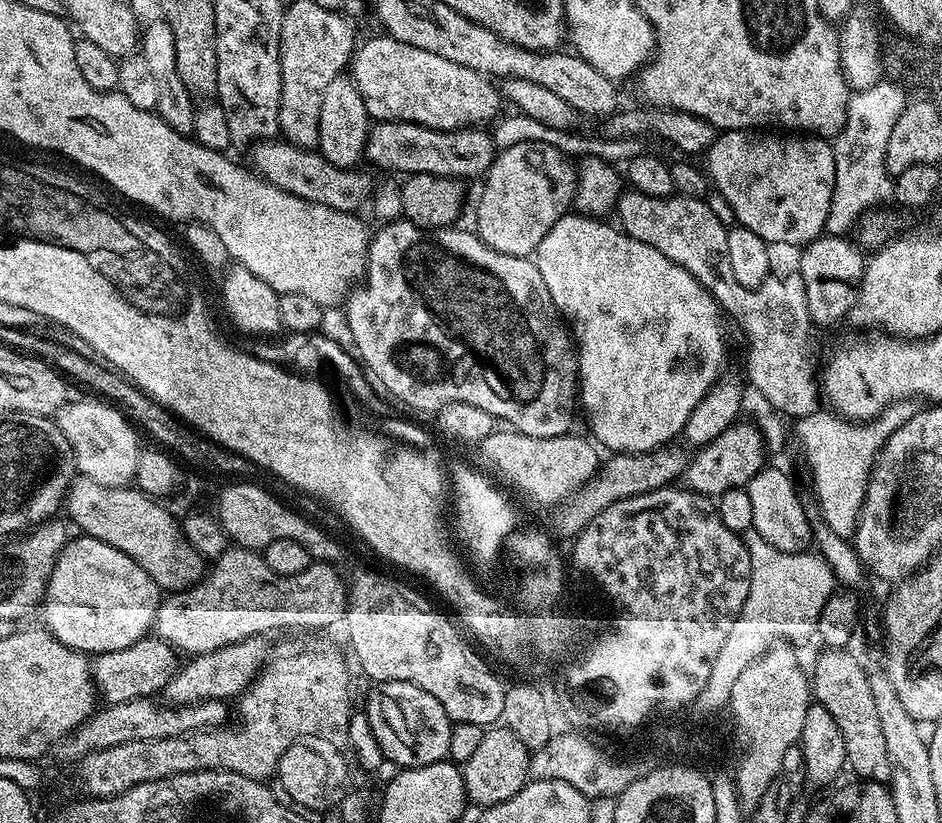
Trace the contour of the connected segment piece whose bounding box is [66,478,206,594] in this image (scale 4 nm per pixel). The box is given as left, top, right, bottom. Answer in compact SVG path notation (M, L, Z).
M76 478L66 497L66 513L67 519L73 525L76 523L83 535L98 538L114 546L114 550L122 550L122 554L134 558L134 562L150 574L157 588L171 594L191 588L204 579L206 560L184 537L181 521L175 520L160 504L163 503L159 499L148 496L136 486L115 488Z

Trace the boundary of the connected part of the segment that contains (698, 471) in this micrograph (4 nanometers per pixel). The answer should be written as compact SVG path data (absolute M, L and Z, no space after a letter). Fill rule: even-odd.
M737 422L724 431L714 440L714 442L701 447L688 461L688 469L683 474L682 484L689 492L697 492L700 496L709 498L718 498L722 494L726 494L726 490L731 488L745 487L750 478L754 478L754 474L758 474L766 466L766 447L763 431L752 424L744 424L745 422Z

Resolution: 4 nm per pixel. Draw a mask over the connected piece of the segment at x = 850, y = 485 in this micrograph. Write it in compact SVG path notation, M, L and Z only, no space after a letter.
M898 400L885 412L872 420L857 422L845 420L831 410L821 410L801 416L795 421L794 436L800 439L800 448L804 451L804 460L808 463L808 472L812 475L812 492L816 495L821 516L826 520L834 534L845 538L855 537L856 523L864 505L864 495L868 489L868 479L876 457L884 444L910 418L916 415L917 405L911 400Z

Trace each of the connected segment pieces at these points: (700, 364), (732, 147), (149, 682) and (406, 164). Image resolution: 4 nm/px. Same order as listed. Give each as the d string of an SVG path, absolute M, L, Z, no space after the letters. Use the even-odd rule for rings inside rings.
M564 214L554 222L554 226L542 238L542 242L536 247L534 263L542 274L542 282L546 282L546 290L550 290L550 298L554 306L559 310L561 317L566 321L570 329L570 335L576 349L576 367L578 369L578 400L582 405L582 412L588 415L588 424L592 427L591 435L601 445L605 444L612 454L635 454L638 452L653 452L656 448L662 448L673 443L672 440L681 435L688 419L694 414L694 408L702 402L702 398L708 395L716 387L721 379L720 371L724 368L724 359L728 356L728 348L724 345L724 320L725 313L718 301L700 285L682 266L670 262L666 254L658 254L654 246L646 246L646 242L638 242L620 231L615 223L604 224L603 219L583 214Z
M728 130L723 134L717 135L716 141L712 143L712 147L706 153L706 171L711 187L720 191L720 196L726 203L732 207L732 212L737 216L739 223L743 227L754 230L754 234L758 234L769 245L776 244L797 244L803 246L809 244L817 236L824 232L824 227L828 221L828 215L832 209L832 195L834 194L834 154L832 153L831 143L827 139L817 138L811 134L777 134L772 130Z
M145 638L134 642L134 646L126 646L126 650L99 653L91 661L91 666L92 680L96 684L99 699L105 705L117 704L152 698L163 693L164 687L176 673L178 653L162 639Z
M401 120L373 123L364 144L367 163L377 164L388 172L451 176L461 182L468 182L471 176L483 177L496 160L497 151L498 144L493 133L491 136L480 126L443 132Z

